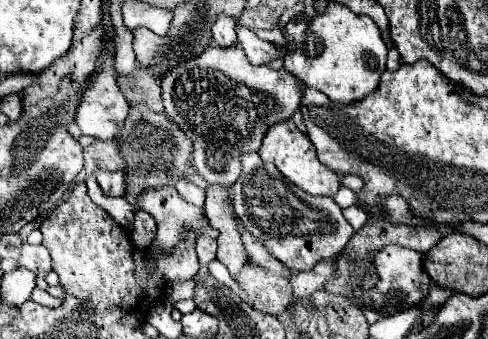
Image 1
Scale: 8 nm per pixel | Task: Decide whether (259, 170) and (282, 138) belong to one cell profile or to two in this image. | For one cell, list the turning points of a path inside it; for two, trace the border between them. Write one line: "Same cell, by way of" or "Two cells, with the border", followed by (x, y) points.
Two cells, with the border (258, 153), (264, 162), (272, 163), (290, 182), (293, 182), (304, 192), (312, 194), (312, 196), (333, 197)

